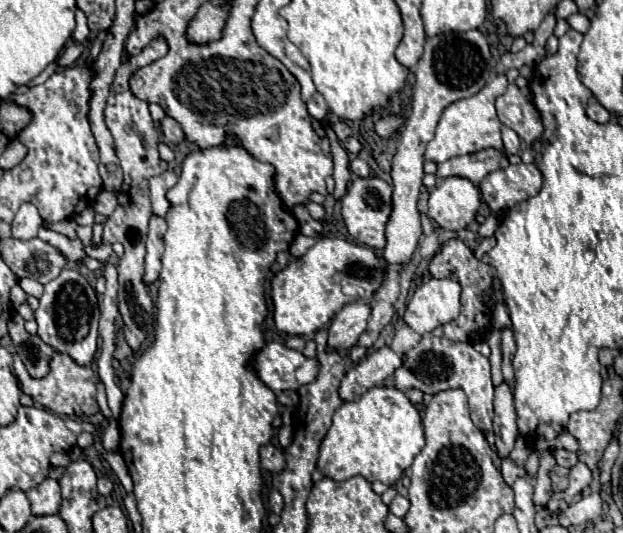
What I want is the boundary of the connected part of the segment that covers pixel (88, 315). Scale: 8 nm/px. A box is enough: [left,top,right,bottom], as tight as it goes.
[36,269,98,365]

